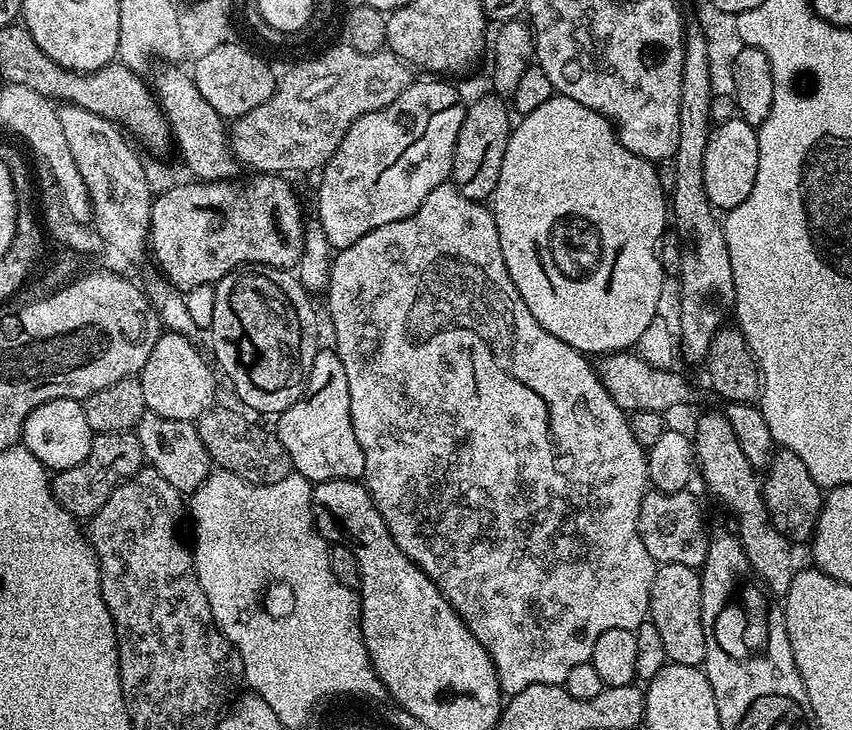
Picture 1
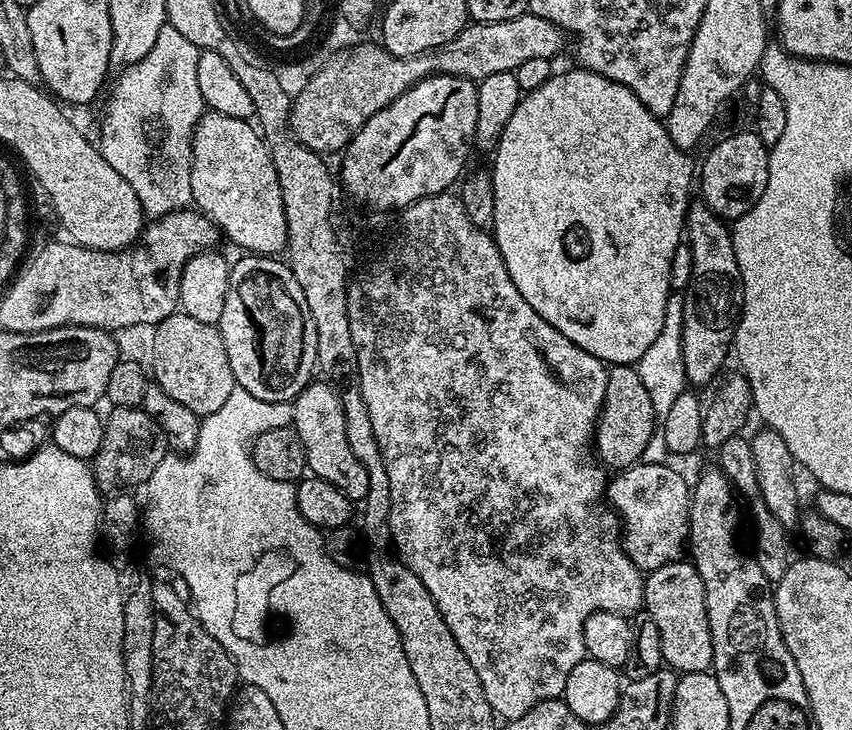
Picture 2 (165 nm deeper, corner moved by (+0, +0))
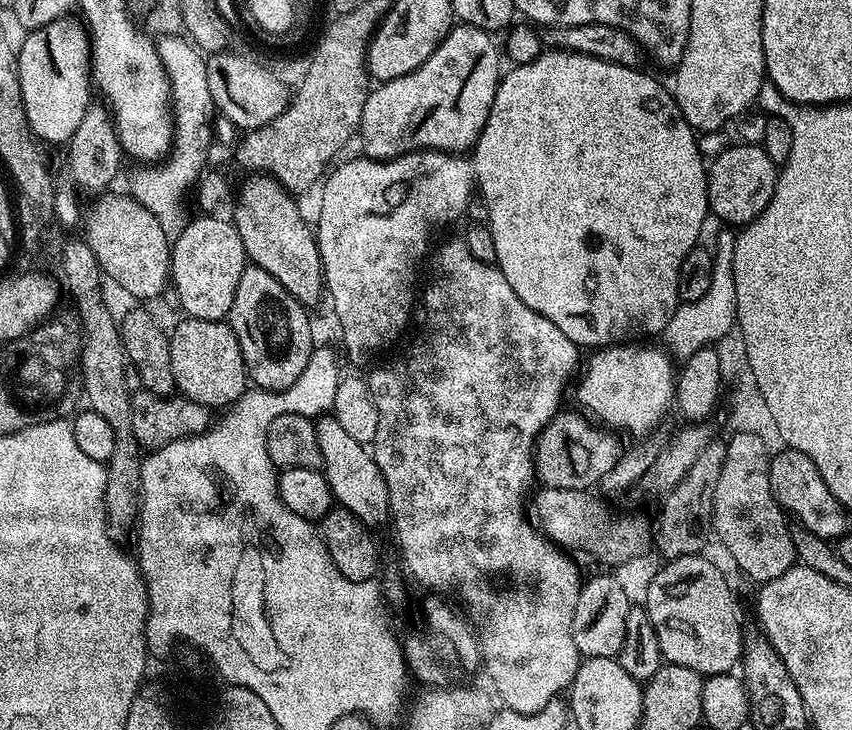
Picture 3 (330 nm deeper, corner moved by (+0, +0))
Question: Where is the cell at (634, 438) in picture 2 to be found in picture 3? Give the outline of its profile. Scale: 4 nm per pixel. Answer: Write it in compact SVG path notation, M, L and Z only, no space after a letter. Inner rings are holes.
M561 410L541 430L532 449L532 465L536 468L536 480L545 488L562 490L592 490L600 479L620 461L622 449L607 427L593 422L579 411Z

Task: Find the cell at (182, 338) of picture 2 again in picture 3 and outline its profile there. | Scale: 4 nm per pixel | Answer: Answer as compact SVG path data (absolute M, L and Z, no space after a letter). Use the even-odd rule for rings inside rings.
M181 319L176 329L171 329L168 345L170 346L170 370L174 370L176 392L199 404L204 404L209 410L227 409L244 395L249 387L248 371L242 358L242 350L238 346L238 338L231 324L224 320L193 320Z

